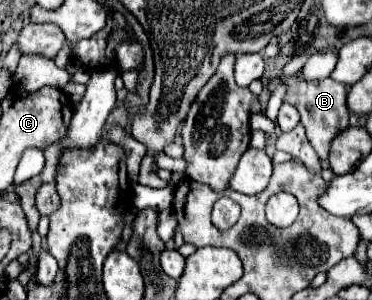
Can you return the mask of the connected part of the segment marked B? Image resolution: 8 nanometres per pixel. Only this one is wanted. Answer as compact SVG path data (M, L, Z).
M280 74L280 76L276 76L276 78L272 78L268 82L268 94L272 94L278 84L284 84L286 86L284 102L292 104L298 110L300 124L306 128L306 136L308 136L310 144L318 152L320 160L326 160L332 138L342 128L348 128L350 110L346 106L346 86L340 84L340 82L336 82L336 80L332 80L332 78L324 78L324 80L304 80L300 74L294 74L294 76Z

